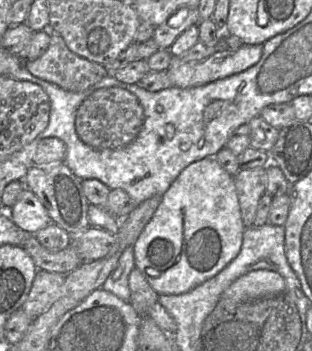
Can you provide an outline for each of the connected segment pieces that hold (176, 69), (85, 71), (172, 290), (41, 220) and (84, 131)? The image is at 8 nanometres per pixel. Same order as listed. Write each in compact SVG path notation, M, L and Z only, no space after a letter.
M263 44L245 45L238 50L217 50L199 62L173 57L167 69L171 85L178 88L198 87L240 73L256 64Z
M50 32L50 44L36 60L24 60L24 66L37 78L71 92L82 92L109 75L104 66L73 53L63 38Z
M206 157L182 170L163 194L152 219L134 244L135 268L159 295L184 294L217 275L239 254L244 230L233 176L214 157Z
M28 188L22 191L15 204L7 209L7 213L18 227L29 234L36 234L51 223L45 206Z
M119 87L101 88L92 92L79 106L75 129L79 138L97 149L121 149L129 145L144 124L144 111L137 97Z

